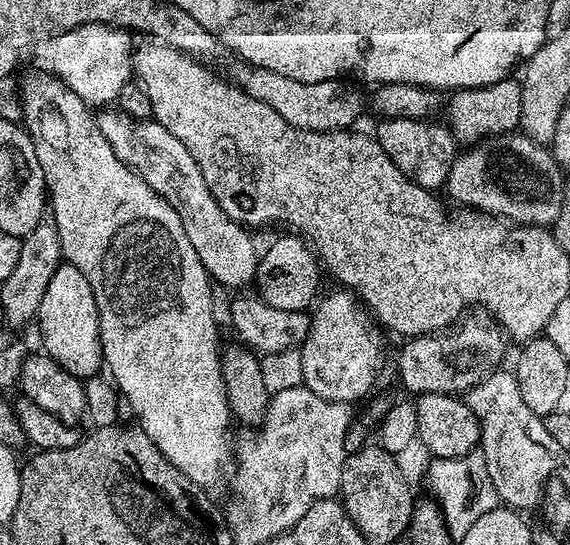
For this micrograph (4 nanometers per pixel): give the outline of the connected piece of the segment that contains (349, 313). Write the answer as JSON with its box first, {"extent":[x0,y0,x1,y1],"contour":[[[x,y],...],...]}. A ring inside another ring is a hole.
{"extent":[300,291,383,404],"contour":[[[338,291],[325,294],[312,311],[310,330],[300,347],[302,385],[326,401],[353,404],[372,388],[383,348],[360,301],[350,291]]]}

